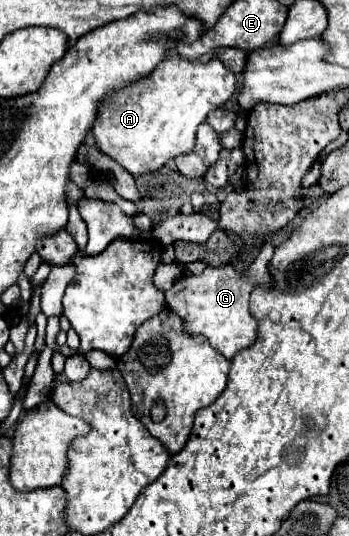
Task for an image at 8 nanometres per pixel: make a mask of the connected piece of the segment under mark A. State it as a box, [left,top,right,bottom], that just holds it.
[91,56,237,176]

